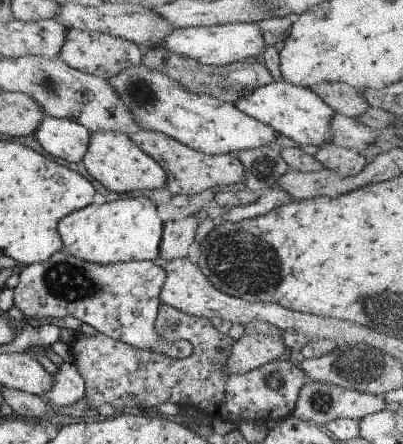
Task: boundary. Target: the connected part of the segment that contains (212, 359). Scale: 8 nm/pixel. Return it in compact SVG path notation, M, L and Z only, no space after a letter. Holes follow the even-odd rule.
M162 303L154 326L165 341L189 342L192 345L191 355L171 360L163 354L137 349L99 332L87 335L80 330L75 331L74 344L69 345L68 351L74 357L72 363L84 379L84 399L89 401L91 409L104 409L106 405L111 405L113 410L133 405L146 409L169 401L176 403L182 410L195 409L212 420L220 418L236 424L253 422L258 426L271 425L291 415L301 388L311 382L299 364L287 357L242 374L226 374L228 357L235 340L229 334L218 331L206 317L190 316ZM273 373L283 377L277 389L267 385L267 379Z

